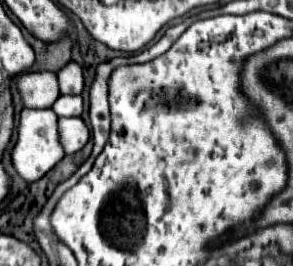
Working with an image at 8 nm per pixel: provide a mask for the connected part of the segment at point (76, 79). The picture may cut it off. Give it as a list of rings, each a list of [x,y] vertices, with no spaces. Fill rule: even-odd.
[[[69,62],[57,72],[59,92],[61,94],[81,94],[83,90],[83,70],[77,62]]]

